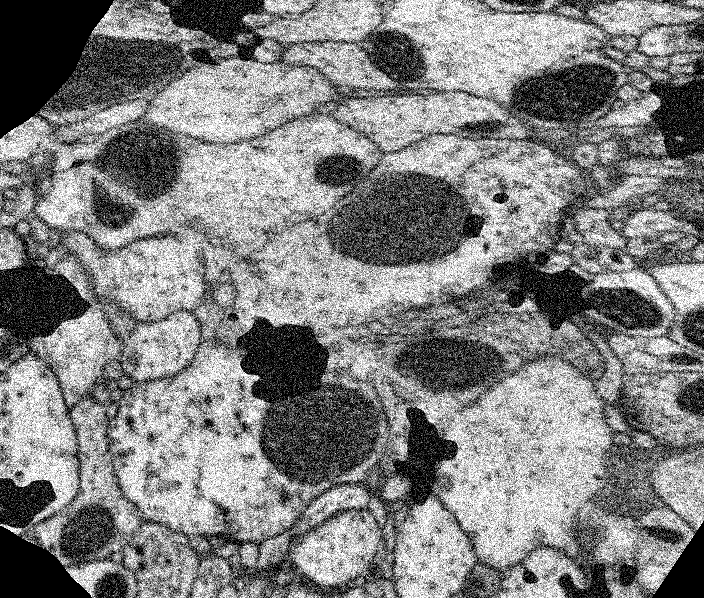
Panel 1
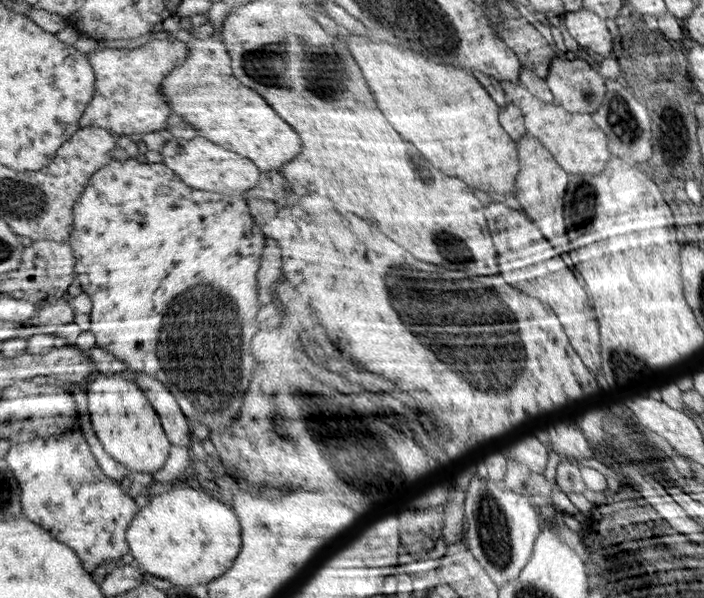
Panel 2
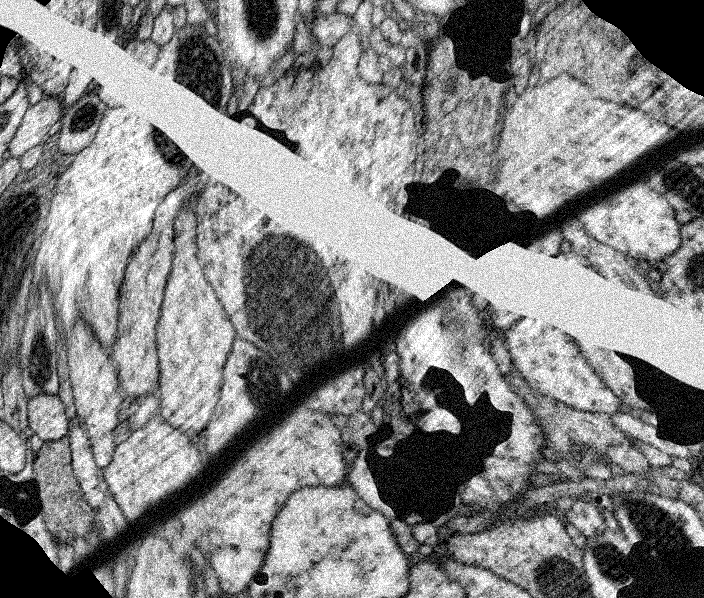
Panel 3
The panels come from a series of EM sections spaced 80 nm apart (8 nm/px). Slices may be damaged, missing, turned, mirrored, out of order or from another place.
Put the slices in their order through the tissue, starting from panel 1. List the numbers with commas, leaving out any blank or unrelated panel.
1, 2, 3

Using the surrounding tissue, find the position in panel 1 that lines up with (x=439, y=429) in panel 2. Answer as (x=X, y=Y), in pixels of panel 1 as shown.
(x=467, y=304)

